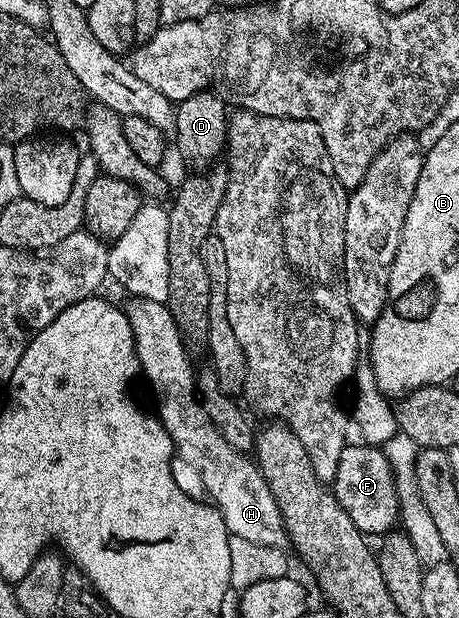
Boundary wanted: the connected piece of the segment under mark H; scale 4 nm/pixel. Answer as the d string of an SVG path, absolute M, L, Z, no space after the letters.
M134 299L131 304L125 312L134 334L138 366L141 374L146 374L158 398L156 414L168 437L172 437L177 458L182 458L202 478L210 494L209 502L222 514L224 525L231 535L256 541L256 545L285 548L288 536L282 525L276 497L272 497L272 489L257 462L249 454L232 449L232 445L224 441L224 433L212 425L212 417L208 417L196 390L196 367L190 364L191 352L182 339L169 306L147 299Z

